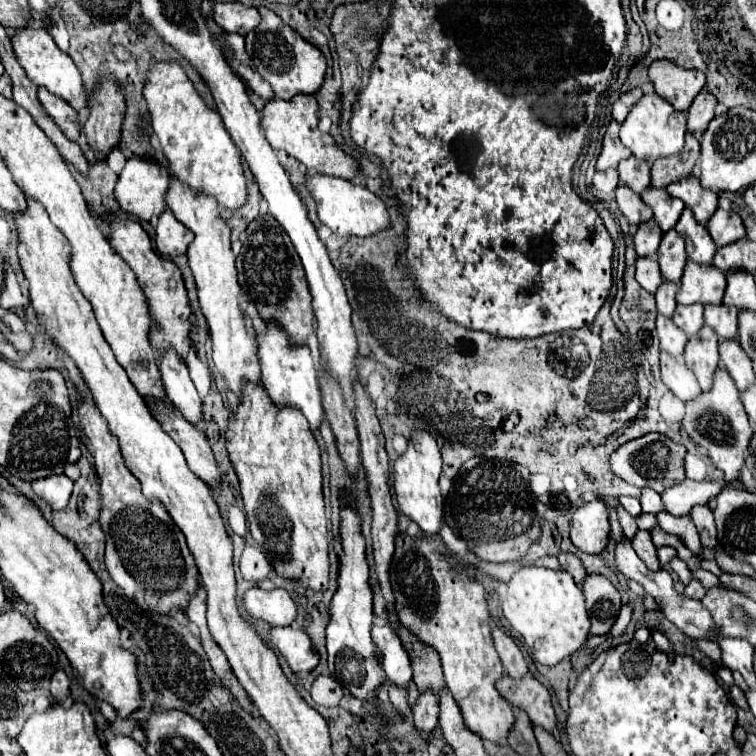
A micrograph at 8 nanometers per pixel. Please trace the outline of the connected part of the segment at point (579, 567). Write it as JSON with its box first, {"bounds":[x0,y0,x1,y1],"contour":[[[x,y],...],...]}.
{"bounds":[559,552,587,586],"contour":[[[563,552],[563,554],[559,554],[559,562],[561,562],[561,566],[575,578],[575,582],[577,582],[579,586],[583,586],[585,578],[587,578],[587,572],[585,572],[583,564],[579,562],[579,558],[575,558],[573,554]]]}

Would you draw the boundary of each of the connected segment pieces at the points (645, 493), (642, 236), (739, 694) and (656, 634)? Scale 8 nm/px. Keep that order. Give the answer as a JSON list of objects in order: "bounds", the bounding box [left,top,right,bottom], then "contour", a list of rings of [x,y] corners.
[{"bounds":[639,488,663,514],"contour":[[[643,488],[643,490],[641,490],[639,502],[641,502],[641,506],[643,506],[643,512],[651,512],[651,514],[663,512],[661,496],[659,496],[655,490],[651,490],[651,488]]]},{"bounds":[633,222,663,258],"contour":[[[645,222],[645,226],[637,226],[637,232],[633,236],[637,256],[647,258],[657,254],[661,238],[663,238],[663,232],[659,230],[659,226],[655,226],[655,222]]]},{"bounds":[729,686,749,710],"contour":[[[729,686],[729,694],[731,694],[731,698],[733,698],[733,702],[735,702],[735,706],[737,708],[741,708],[741,710],[749,710],[749,706],[747,706],[747,700],[745,700],[745,694],[743,694],[743,690],[739,688],[739,686]]]},{"bounds":[651,629,675,660],"contour":[[[654,629],[651,630],[651,633],[657,649],[665,652],[668,655],[669,660],[673,660],[675,652],[668,638],[661,632]]]}]

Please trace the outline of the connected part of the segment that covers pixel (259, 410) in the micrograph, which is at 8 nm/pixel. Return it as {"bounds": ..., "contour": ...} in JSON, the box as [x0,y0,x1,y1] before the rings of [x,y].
{"bounds":[225,382,329,592],"contour":[[[247,382],[243,388],[243,402],[227,426],[225,438],[227,454],[241,482],[241,496],[245,502],[247,522],[251,522],[251,536],[279,576],[313,592],[325,592],[329,584],[329,540],[321,490],[321,458],[315,436],[299,410],[275,410],[261,386]]]}

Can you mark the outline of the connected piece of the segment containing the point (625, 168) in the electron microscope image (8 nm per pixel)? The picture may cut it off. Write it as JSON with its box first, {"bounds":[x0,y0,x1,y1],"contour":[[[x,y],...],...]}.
{"bounds":[619,156,649,194],"contour":[[[635,156],[623,160],[619,164],[619,180],[629,186],[633,192],[641,194],[649,186],[649,166],[647,162],[639,162]]]}

